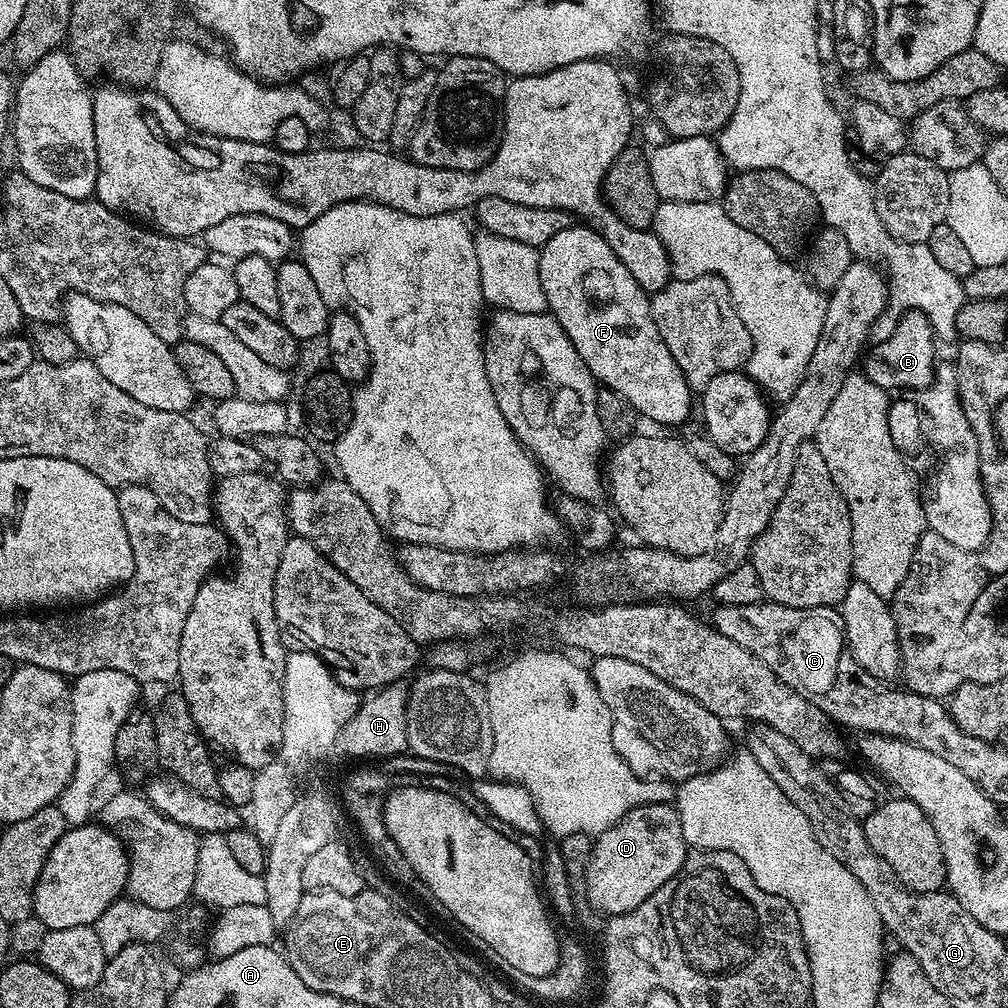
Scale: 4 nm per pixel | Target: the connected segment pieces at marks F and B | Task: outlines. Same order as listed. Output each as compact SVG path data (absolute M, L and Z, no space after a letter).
M573 226L562 230L562 234L554 234L554 238L539 249L538 274L546 294L547 311L555 316L562 330L566 330L570 342L574 342L574 350L578 350L582 362L586 362L592 376L603 387L622 394L622 398L626 398L643 419L645 416L658 424L683 425L691 417L688 415L692 412L694 393L688 387L678 362L674 362L674 354L666 350L662 334L658 334L649 293L634 282L634 274L622 266L595 227L580 227L584 228Z
M920 311L905 312L886 342L867 349L862 358L862 371L884 391L914 390L921 392L932 384L936 375L936 335L929 320Z

